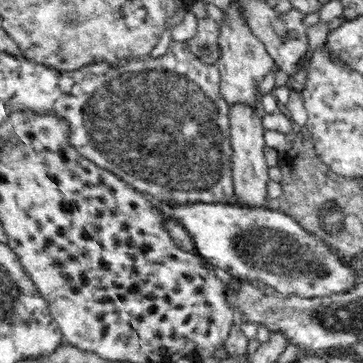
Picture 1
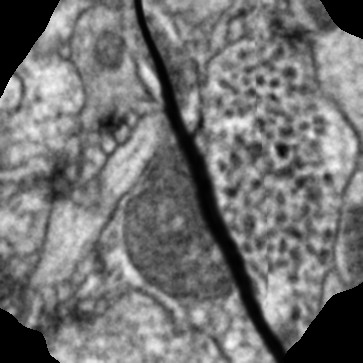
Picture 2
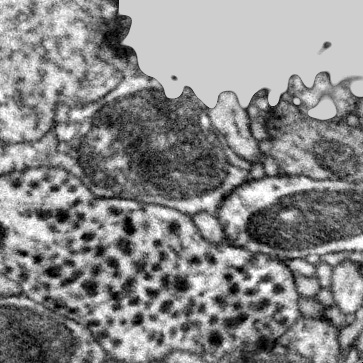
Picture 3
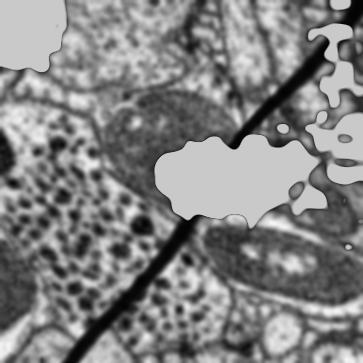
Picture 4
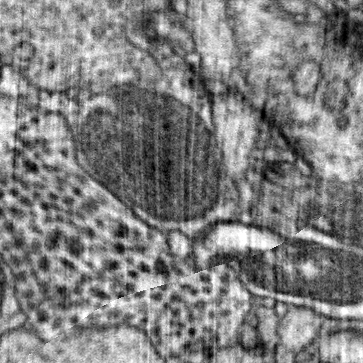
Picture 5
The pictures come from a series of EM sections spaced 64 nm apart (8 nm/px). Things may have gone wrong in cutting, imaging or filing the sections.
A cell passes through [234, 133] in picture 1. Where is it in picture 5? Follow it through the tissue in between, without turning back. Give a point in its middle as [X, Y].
[237, 122]

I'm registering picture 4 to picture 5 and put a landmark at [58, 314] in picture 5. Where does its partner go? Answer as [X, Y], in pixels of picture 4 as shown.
[89, 314]

